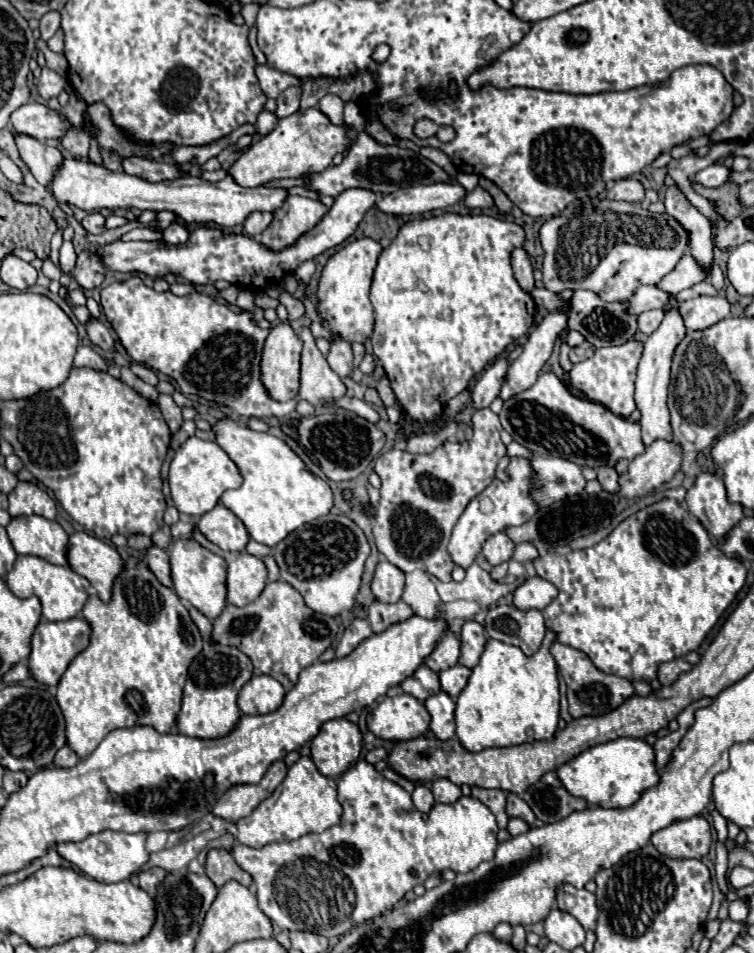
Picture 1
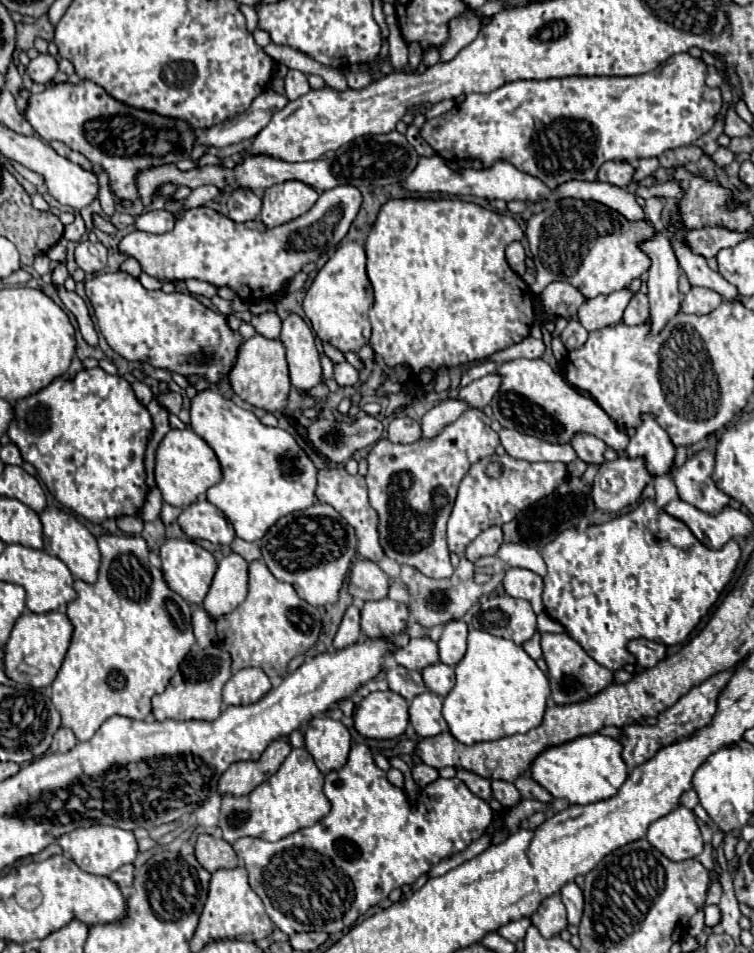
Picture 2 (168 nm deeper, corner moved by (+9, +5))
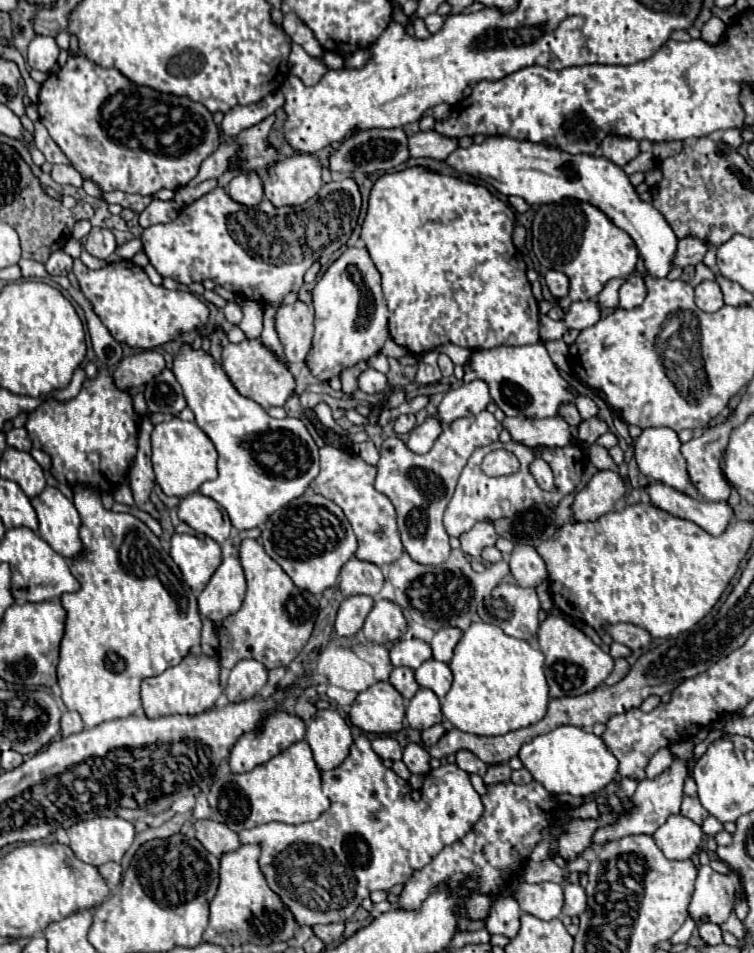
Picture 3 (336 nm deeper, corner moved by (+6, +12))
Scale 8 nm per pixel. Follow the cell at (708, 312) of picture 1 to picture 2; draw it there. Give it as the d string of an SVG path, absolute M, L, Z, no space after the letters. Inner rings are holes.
M691 288L681 302L683 314L709 314L723 302L723 296L709 288Z

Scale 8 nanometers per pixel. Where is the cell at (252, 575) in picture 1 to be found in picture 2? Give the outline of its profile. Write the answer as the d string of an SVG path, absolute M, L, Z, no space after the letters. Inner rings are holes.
M231 552L219 562L211 590L201 606L213 618L235 610L247 596L247 578L249 578L249 562L243 556Z

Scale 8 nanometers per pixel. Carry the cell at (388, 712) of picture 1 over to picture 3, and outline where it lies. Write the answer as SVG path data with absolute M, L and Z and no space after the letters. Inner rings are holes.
M388 681L374 683L358 693L352 703L350 721L358 729L376 735L388 735L402 729L404 699Z

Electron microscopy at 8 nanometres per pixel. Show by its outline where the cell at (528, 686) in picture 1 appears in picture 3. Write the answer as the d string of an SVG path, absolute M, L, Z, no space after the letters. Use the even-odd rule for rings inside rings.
M472 623L460 637L450 661L454 681L442 699L444 717L464 733L486 737L506 735L538 723L548 705L542 663L544 655L526 641L510 637L490 623Z

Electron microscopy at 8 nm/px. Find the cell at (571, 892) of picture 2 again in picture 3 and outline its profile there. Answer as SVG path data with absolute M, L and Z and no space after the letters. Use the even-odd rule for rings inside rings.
M578 883L564 885L564 907L562 913L568 917L580 915L586 909L586 893Z

